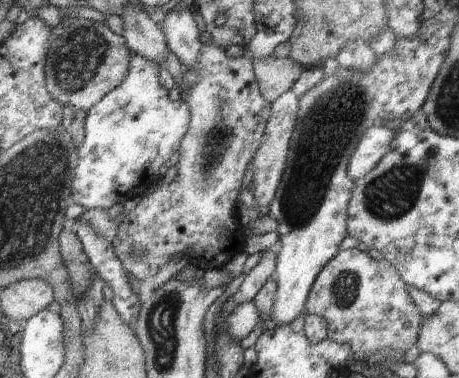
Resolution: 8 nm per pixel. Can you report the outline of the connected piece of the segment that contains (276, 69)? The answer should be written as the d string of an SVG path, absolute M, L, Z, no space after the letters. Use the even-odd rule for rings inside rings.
M273 55L264 60L252 58L252 62L262 96L270 103L288 90L292 90L304 68L300 62L296 62L290 56L277 58Z

